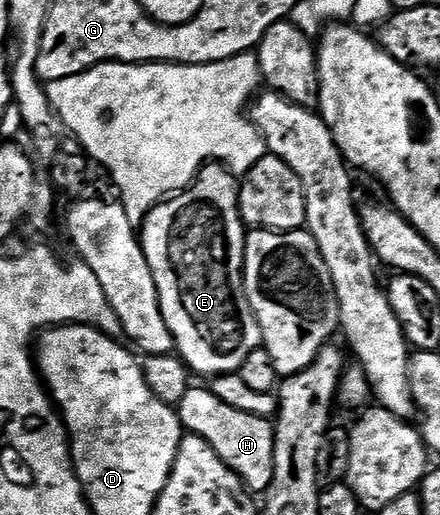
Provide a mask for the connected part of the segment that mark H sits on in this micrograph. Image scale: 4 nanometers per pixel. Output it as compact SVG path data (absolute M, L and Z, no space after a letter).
M189 387L188 392L178 405L180 422L185 433L202 438L210 444L214 454L240 476L241 482L253 494L267 493L270 482L274 478L274 424L271 419L254 414L246 414L242 410L234 410L234 406L226 406L222 398L212 393L211 387Z

